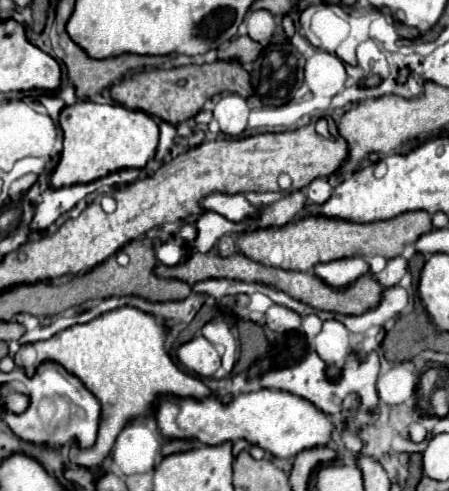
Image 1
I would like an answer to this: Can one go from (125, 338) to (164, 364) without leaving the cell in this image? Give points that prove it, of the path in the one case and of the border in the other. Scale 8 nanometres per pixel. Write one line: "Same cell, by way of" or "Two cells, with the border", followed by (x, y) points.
Same cell, by way of (145, 352)

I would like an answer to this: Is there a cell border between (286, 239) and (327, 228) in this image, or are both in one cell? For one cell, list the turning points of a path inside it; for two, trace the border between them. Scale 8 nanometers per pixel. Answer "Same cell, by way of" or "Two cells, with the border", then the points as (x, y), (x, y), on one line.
Same cell, by way of (306, 231)

